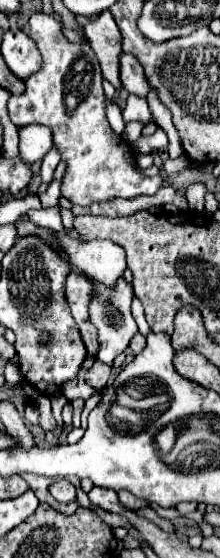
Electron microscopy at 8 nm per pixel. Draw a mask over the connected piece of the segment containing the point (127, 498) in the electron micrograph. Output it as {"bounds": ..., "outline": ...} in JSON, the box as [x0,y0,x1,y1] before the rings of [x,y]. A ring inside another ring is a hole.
{"bounds":[118,489,150,509],"outline":[[[126,489],[124,491],[120,491],[118,493],[120,495],[120,501],[126,505],[126,507],[130,507],[130,509],[142,509],[142,507],[146,507],[146,505],[150,505],[150,501],[146,501],[146,499],[140,499],[140,497],[136,497],[136,495],[132,495],[132,493],[128,493]]]}

